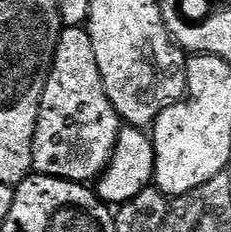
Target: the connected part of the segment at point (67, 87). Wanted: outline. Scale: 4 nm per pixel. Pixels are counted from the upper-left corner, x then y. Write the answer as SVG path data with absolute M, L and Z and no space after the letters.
M63 27L38 107L36 134L32 142L33 171L39 176L55 176L89 185L97 181L108 166L119 131L120 117L104 90L104 78L100 78L100 66L96 66L96 54L92 51L92 38L86 33L85 27Z

